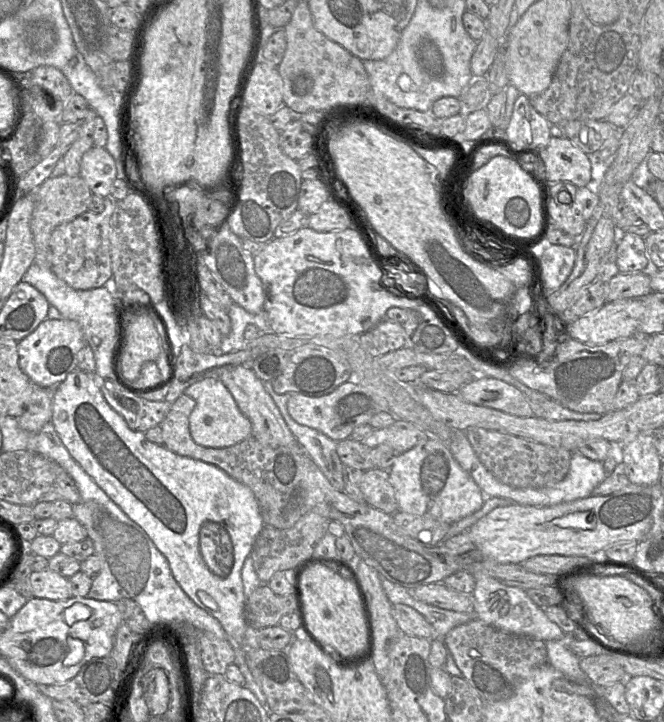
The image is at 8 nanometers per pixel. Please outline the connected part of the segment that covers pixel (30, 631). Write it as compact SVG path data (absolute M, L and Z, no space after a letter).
M33 597L10 618L9 628L2 639L1 656L24 678L37 685L62 684L74 678L88 661L105 657L111 652L121 620L122 616L115 602L88 597L71 597L60 601Z

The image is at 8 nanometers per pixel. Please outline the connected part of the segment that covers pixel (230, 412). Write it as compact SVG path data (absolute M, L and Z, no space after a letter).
M219 378L197 381L183 393L196 402L189 417L189 430L192 439L198 445L209 448L230 447L251 436L250 420L240 411L233 396Z

